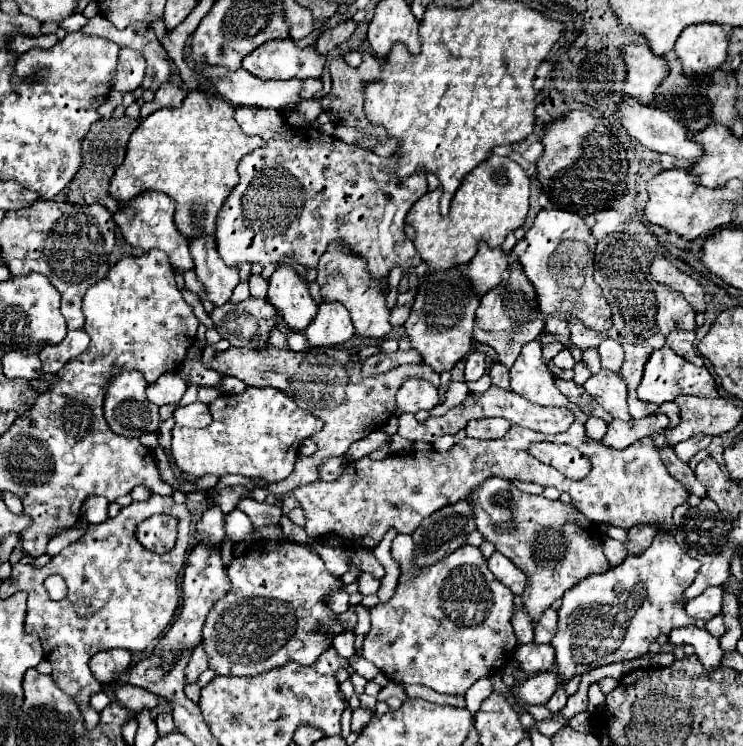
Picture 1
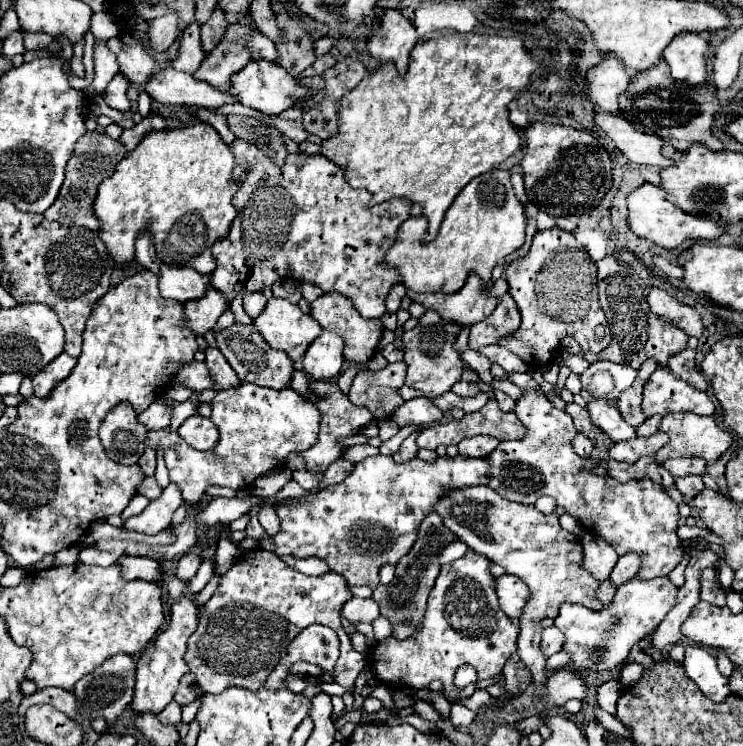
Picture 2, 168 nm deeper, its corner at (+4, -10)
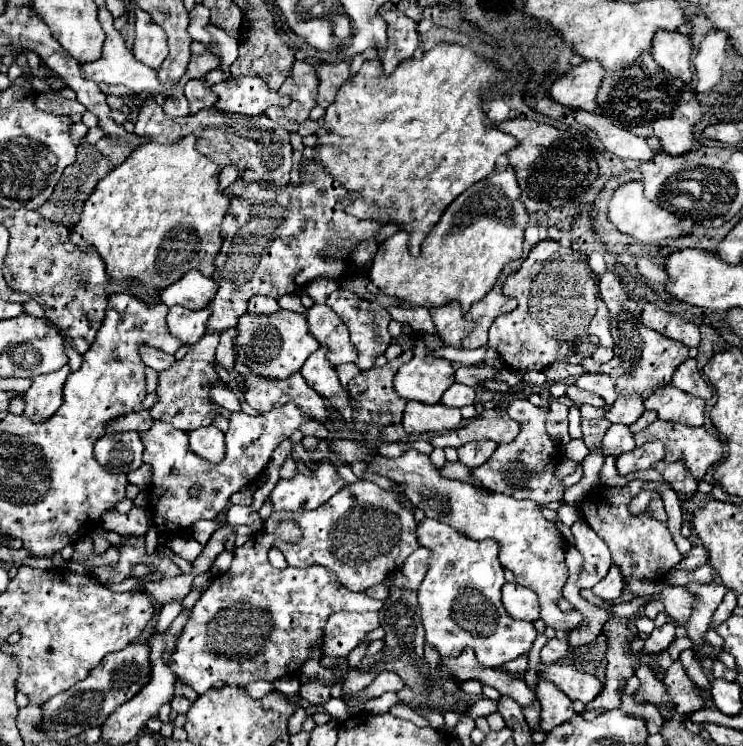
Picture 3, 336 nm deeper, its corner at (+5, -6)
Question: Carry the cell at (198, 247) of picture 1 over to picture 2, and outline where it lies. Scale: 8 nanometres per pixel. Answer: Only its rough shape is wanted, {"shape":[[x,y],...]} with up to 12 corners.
{"shape":[[210,286],[184,304],[184,326],[196,336],[214,328],[226,298]]}

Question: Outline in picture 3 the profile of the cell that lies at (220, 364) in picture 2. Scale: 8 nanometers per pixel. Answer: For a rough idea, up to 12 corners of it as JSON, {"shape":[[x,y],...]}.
{"shape":[[221,378],[211,398],[227,410],[241,410],[233,388]]}

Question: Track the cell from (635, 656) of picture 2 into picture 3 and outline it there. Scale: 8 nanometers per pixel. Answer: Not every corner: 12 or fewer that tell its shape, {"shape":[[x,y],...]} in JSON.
{"shape":[[581,590],[591,604],[609,612],[607,676],[601,694],[585,710],[617,708],[625,680],[633,676],[627,620],[611,612],[611,602]]}

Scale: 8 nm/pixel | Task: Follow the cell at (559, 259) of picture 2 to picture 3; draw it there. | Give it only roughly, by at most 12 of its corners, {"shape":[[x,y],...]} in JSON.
{"shape":[[547,238],[503,282],[487,344],[543,370],[613,344],[595,272]]}

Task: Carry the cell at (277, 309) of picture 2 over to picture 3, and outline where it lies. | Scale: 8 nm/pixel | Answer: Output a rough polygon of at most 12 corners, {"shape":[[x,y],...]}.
{"shape":[[243,314],[249,366],[287,378],[319,348],[305,314]]}

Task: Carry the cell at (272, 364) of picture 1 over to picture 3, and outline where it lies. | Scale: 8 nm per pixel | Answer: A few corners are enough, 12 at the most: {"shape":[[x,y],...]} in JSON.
{"shape":[[141,346],[141,358],[155,372],[169,370],[177,358]]}

